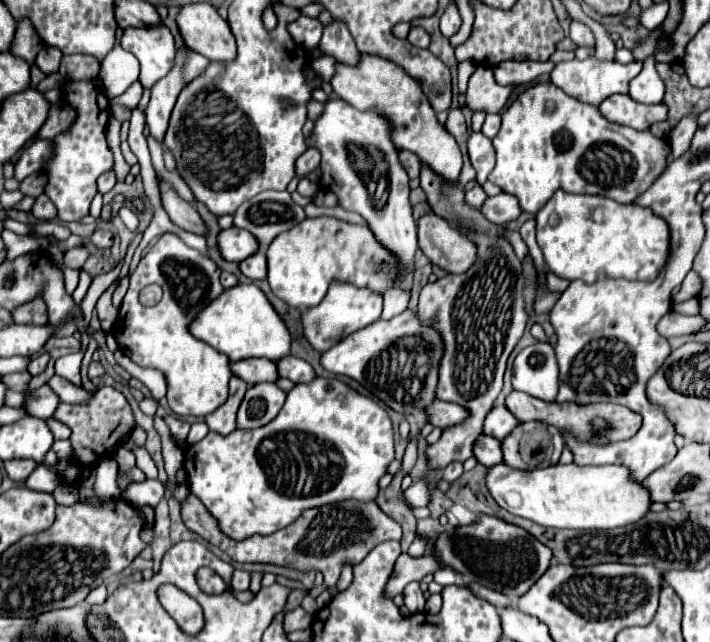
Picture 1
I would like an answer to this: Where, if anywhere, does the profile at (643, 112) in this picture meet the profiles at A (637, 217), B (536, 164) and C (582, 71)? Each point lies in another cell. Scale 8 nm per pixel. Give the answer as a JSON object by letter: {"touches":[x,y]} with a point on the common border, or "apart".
{"A":"apart","B":{"touches":[619,122]},"C":{"touches":[610,96]}}

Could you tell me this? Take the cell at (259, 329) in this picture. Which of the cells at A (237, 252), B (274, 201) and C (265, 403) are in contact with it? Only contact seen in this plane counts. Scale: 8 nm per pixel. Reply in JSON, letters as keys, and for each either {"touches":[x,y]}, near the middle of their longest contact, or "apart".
{"A":"apart","B":"apart","C":"apart"}

